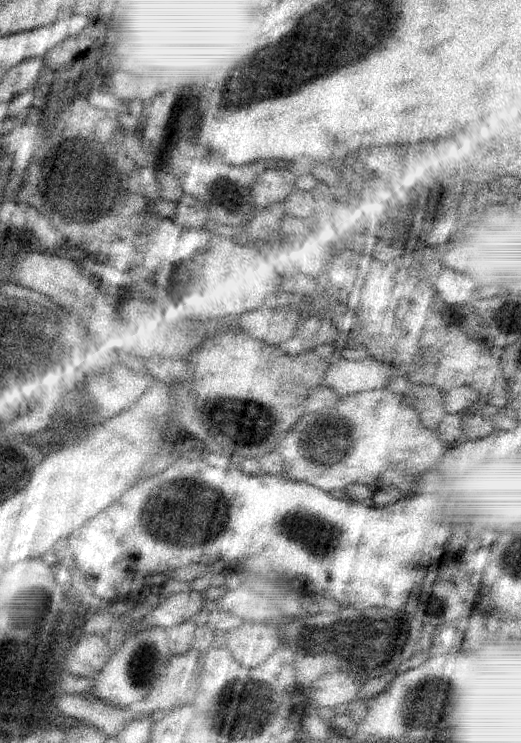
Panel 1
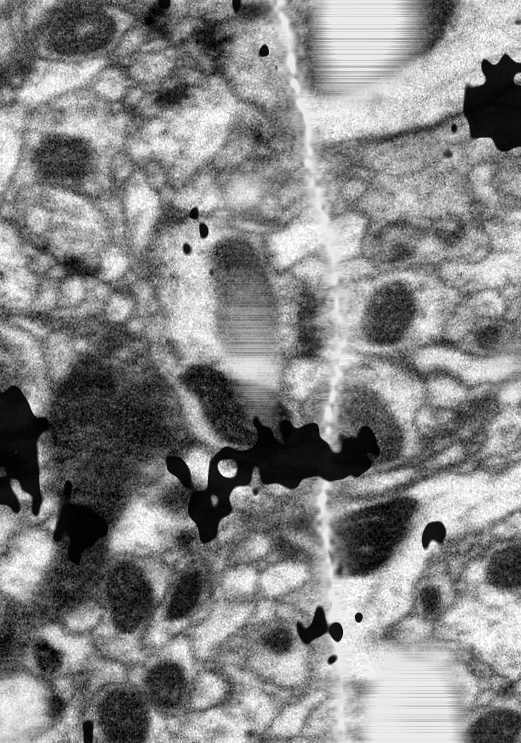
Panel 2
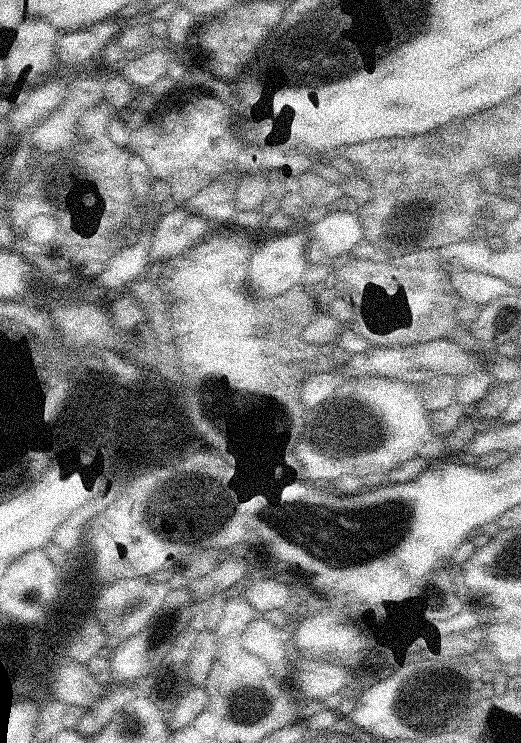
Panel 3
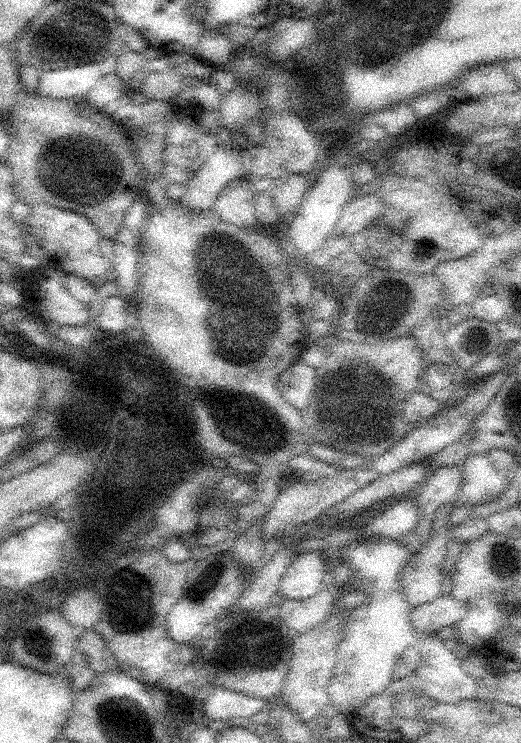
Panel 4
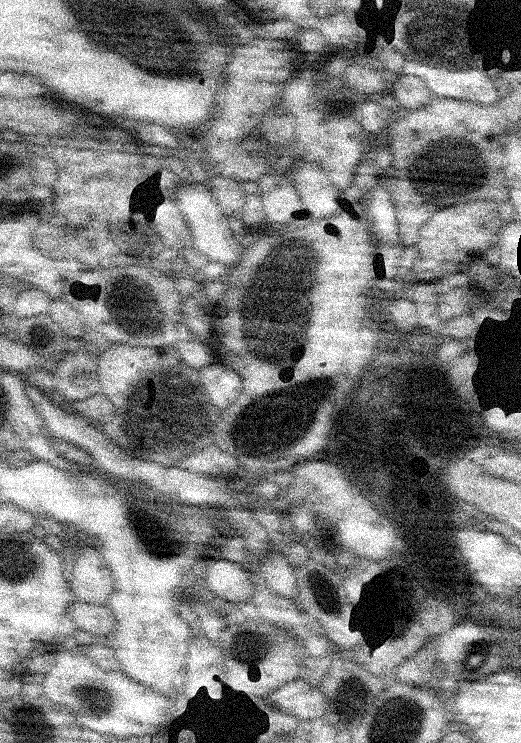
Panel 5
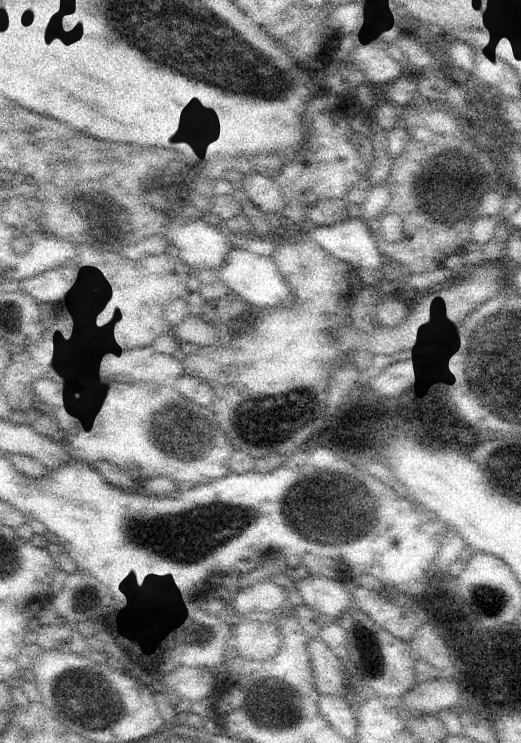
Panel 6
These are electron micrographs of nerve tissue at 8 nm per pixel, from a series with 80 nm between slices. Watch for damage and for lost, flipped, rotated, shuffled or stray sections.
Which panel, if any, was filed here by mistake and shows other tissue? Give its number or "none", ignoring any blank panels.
none

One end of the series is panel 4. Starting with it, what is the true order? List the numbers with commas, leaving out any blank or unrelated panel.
4, 5, 2, 3, 6, 1

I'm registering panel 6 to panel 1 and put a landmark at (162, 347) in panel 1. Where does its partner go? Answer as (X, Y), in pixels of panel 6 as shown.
(350, 345)

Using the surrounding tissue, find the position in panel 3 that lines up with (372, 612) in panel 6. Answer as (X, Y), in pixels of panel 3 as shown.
(148, 612)

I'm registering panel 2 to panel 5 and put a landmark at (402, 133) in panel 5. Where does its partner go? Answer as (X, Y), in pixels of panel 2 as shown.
(117, 126)

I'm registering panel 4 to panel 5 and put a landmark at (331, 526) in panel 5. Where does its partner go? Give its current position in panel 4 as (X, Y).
(189, 526)

